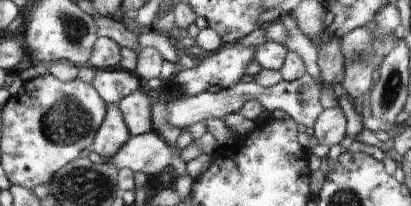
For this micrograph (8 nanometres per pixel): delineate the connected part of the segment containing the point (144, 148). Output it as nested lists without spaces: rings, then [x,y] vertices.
[[[154,132],[143,133],[132,137],[128,143],[116,153],[116,157],[102,159],[98,153],[86,155],[94,163],[106,163],[116,166],[119,170],[128,167],[130,171],[140,171],[156,175],[162,173],[172,163],[172,155],[179,156],[185,163],[204,153],[201,145],[193,143],[183,150],[178,149],[173,142],[166,143],[159,134]]]

